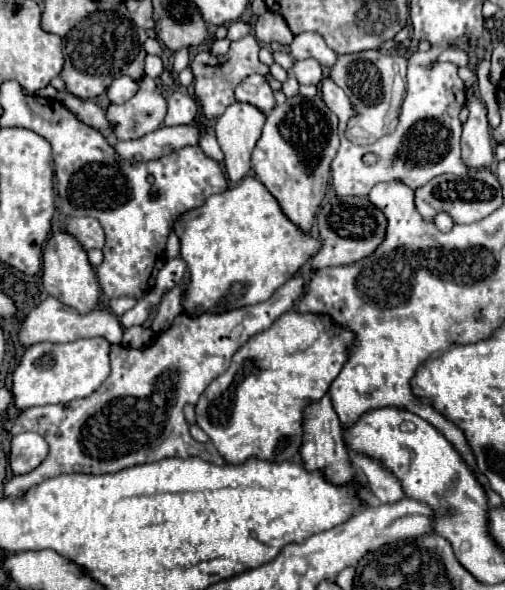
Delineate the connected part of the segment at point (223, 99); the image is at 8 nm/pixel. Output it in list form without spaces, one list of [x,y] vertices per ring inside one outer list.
[[[245,36],[237,42],[231,42],[229,52],[225,56],[217,56],[217,60],[211,54],[207,56],[207,52],[205,52],[205,58],[203,58],[203,52],[195,54],[195,58],[191,60],[191,72],[193,72],[193,78],[195,78],[193,80],[195,82],[195,96],[197,96],[197,100],[203,108],[203,114],[209,120],[219,118],[225,112],[225,108],[235,102],[233,90],[243,78],[247,78],[251,74],[265,76],[269,72],[269,66],[261,64],[257,54],[259,54],[259,44],[253,36]]]

